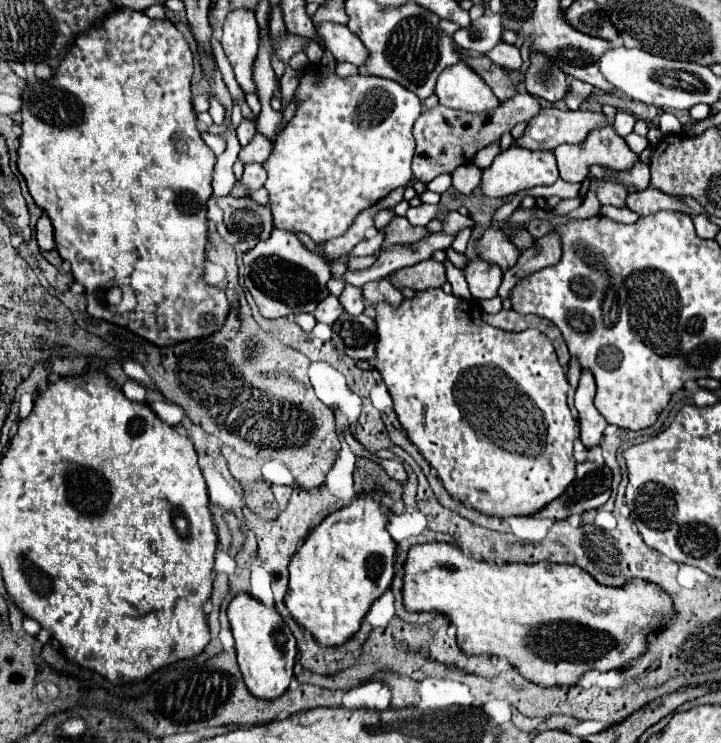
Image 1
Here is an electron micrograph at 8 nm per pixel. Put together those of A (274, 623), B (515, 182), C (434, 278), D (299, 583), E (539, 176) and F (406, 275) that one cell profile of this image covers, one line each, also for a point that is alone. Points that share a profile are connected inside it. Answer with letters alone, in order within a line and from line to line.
A
B E
C F
D

